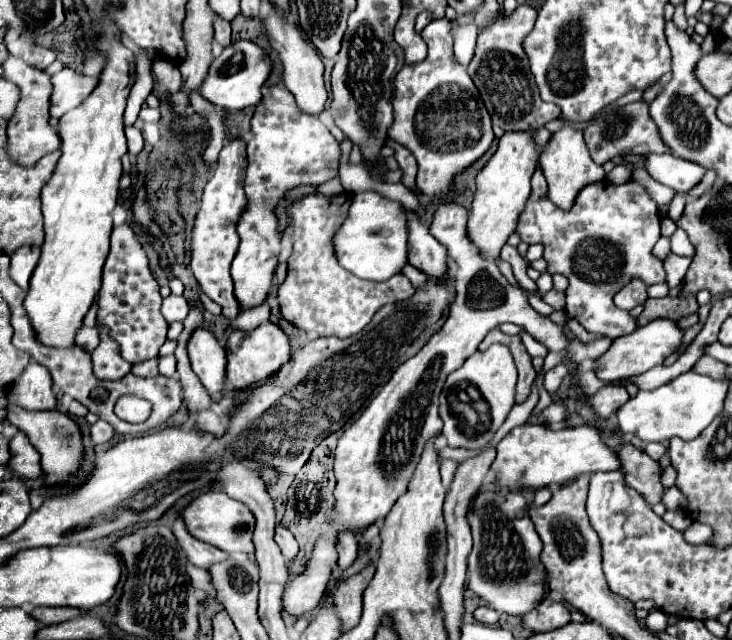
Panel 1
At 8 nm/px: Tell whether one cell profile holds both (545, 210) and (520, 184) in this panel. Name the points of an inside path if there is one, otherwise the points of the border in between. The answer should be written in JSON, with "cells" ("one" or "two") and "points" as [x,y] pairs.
{"cells":"two","points":[[516,231],[517,224],[532,192],[532,177],[539,167]]}

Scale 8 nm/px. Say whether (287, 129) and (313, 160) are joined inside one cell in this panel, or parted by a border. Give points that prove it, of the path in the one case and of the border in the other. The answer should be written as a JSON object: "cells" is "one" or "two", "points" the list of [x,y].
{"cells":"one","points":[[300,147]]}

